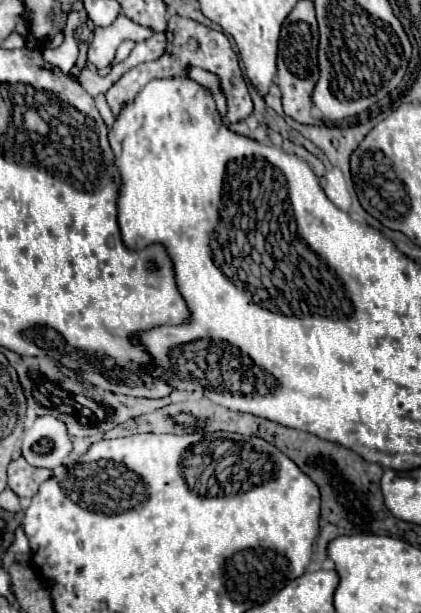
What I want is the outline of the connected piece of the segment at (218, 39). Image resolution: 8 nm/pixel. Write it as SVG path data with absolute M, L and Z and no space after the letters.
M171 16L169 18L169 26L167 26L167 50L165 54L157 60L157 62L145 62L139 64L135 68L131 68L127 74L121 76L119 82L115 82L109 92L105 94L109 108L113 110L113 114L119 114L119 108L123 102L129 102L151 78L167 78L167 76L183 76L183 70L189 66L199 66L205 68L209 72L215 72L221 78L221 86L223 92L227 94L227 102L229 102L229 110L227 110L227 118L225 122L239 122L245 120L251 112L253 112L253 102L247 90L247 84L243 80L241 68L239 68L239 60L231 48L229 38L219 32L219 30L211 30L191 18L183 18L183 16Z

